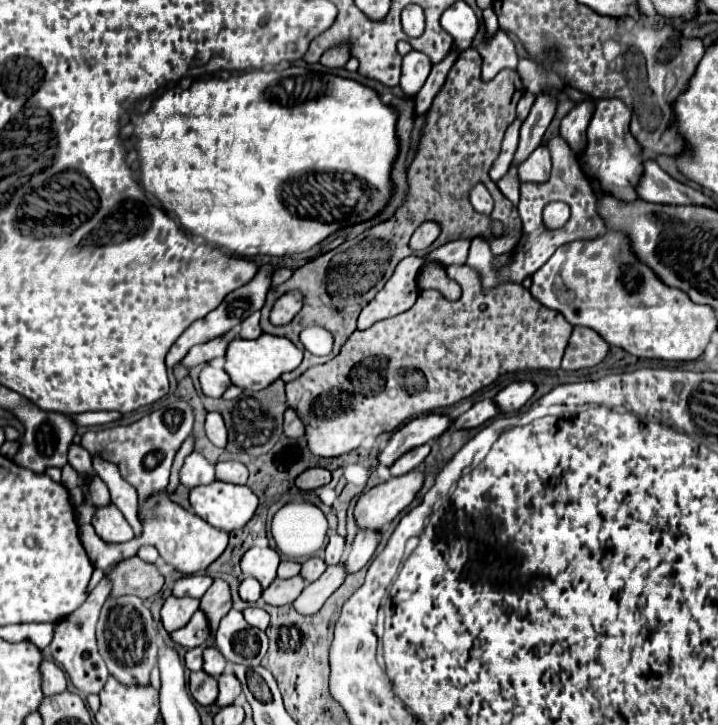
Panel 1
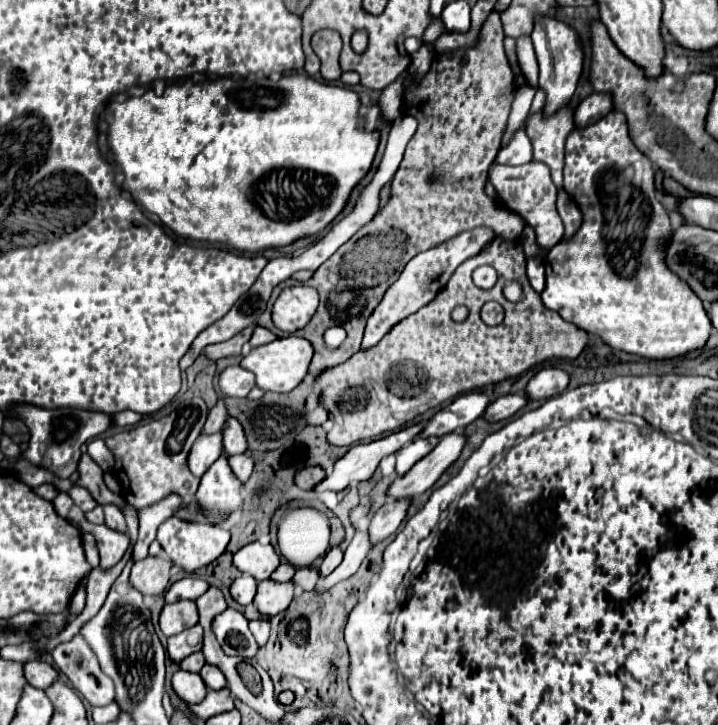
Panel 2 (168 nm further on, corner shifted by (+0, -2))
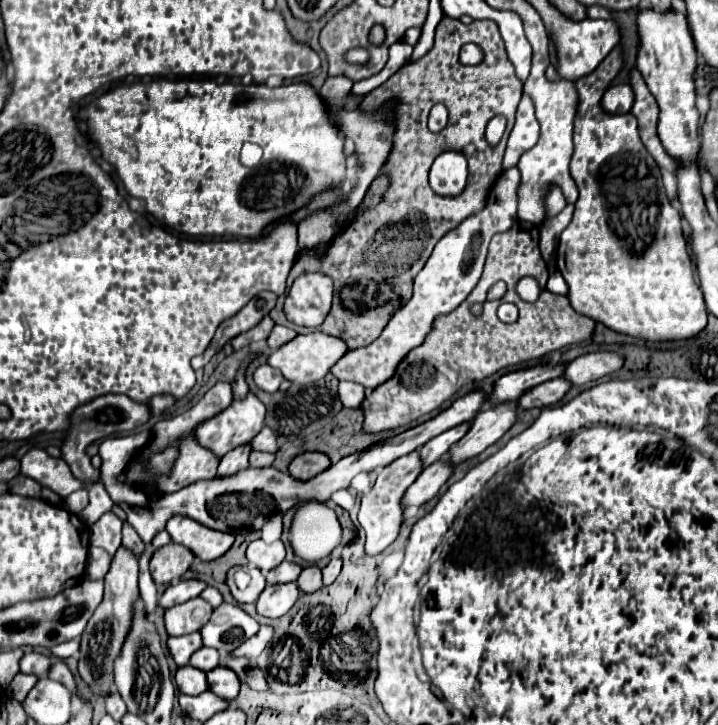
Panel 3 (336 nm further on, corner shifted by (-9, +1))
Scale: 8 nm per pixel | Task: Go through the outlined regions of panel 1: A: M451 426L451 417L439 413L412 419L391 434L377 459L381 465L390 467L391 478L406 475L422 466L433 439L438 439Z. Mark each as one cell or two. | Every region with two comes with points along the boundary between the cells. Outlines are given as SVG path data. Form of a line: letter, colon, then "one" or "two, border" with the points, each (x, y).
A: two, border (430, 443), (427, 441), (411, 448), (390, 468)

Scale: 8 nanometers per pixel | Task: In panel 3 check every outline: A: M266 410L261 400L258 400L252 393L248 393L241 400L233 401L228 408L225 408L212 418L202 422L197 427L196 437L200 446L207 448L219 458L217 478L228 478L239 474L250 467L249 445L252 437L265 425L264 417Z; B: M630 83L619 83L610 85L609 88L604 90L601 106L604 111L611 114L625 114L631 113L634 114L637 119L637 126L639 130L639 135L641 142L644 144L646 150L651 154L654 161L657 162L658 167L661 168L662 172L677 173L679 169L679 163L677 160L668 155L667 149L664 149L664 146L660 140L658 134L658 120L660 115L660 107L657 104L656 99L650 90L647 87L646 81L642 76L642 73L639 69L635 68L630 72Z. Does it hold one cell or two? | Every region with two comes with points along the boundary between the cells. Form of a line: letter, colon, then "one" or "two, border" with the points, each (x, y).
A: two, border (248, 444), (243, 443), (230, 449), (219, 459)
B: two, border (630, 82), (633, 97), (631, 112)

